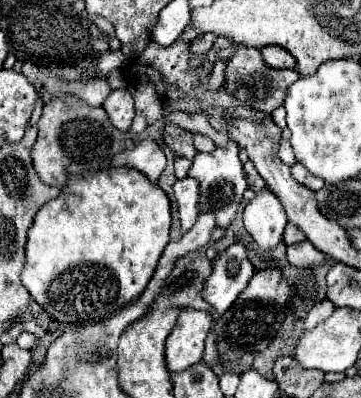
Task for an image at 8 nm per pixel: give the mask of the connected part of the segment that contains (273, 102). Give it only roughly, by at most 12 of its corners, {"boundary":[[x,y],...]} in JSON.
{"boundary":[[238,46],[224,90],[254,110],[282,106],[296,70],[264,64],[258,48]]}

